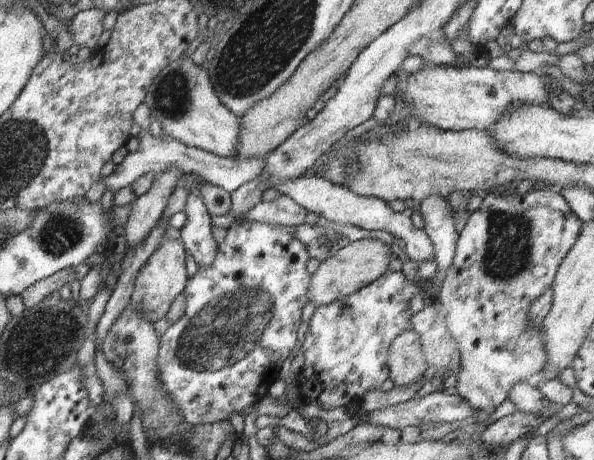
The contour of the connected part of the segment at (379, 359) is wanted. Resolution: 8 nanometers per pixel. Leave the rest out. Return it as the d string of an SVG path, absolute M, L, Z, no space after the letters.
M388 270L374 283L360 288L346 297L331 301L328 305L318 306L311 320L301 332L302 351L305 361L297 376L299 396L305 402L315 402L323 410L346 408L348 411L358 406L361 398L371 390L379 390L381 384L390 378L388 354L391 343L403 332L411 331L413 311L409 300L415 294L423 295L425 287L419 280L409 280L402 271Z

